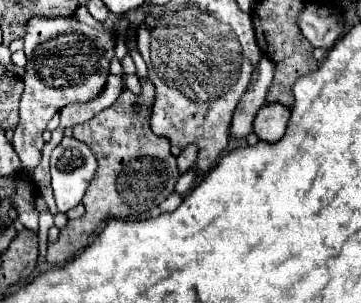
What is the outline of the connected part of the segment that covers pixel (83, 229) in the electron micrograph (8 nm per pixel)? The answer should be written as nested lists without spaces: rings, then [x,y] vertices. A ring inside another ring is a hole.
[[[141,79],[141,89],[143,89],[141,95],[123,89],[117,101],[109,109],[103,109],[93,119],[73,127],[73,135],[89,143],[91,151],[97,157],[99,169],[95,173],[95,179],[91,181],[91,187],[83,197],[85,205],[83,217],[69,221],[67,227],[61,229],[59,239],[49,243],[47,263],[51,267],[61,267],[67,261],[71,261],[77,253],[81,253],[101,221],[107,221],[111,217],[129,217],[145,213],[151,207],[159,205],[161,201],[165,201],[175,191],[175,183],[181,173],[177,169],[177,159],[169,151],[171,143],[163,137],[157,137],[149,127],[149,115],[153,105],[153,83],[149,79]],[[135,103],[141,105],[139,113],[131,111]]]

